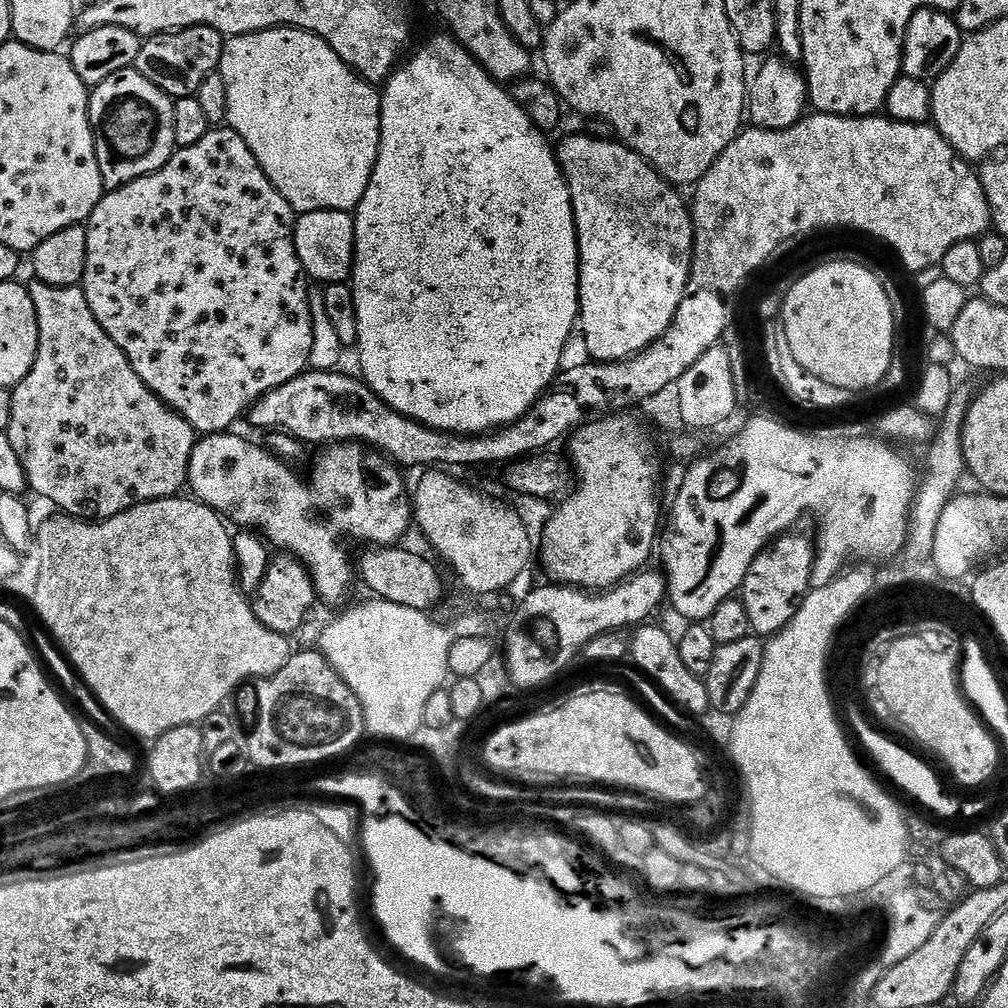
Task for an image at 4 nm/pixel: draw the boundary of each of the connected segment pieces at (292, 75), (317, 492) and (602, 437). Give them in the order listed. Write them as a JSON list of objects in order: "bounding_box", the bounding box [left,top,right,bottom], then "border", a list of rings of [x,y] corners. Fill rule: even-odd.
[{"bounding_box":[218,26,381,210],"border":[[[281,26],[267,28],[265,32],[251,32],[245,36],[230,36],[224,41],[222,58],[218,69],[221,78],[226,82],[226,102],[228,103],[227,127],[235,130],[250,146],[254,158],[258,158],[260,168],[270,178],[270,182],[286,198],[293,210],[309,209],[343,209],[355,210],[362,202],[362,194],[366,194],[366,186],[370,186],[372,171],[380,149],[380,97],[381,93],[373,85],[360,77],[355,70],[320,36],[301,28]]]},{"bounding_box":[187,434,414,604],"border":[[[204,434],[197,439],[194,450],[190,454],[190,470],[188,471],[187,487],[192,488],[191,495],[199,500],[201,504],[210,506],[215,512],[219,512],[224,517],[225,521],[231,522],[233,525],[239,526],[244,530],[255,530],[262,534],[263,539],[269,545],[272,544],[281,553],[287,554],[300,561],[308,570],[309,576],[312,578],[312,584],[316,587],[316,595],[321,601],[324,600],[328,604],[336,604],[348,591],[352,588],[352,576],[354,580],[354,564],[348,561],[348,552],[344,549],[344,539],[347,536],[353,536],[356,540],[365,540],[365,545],[368,546],[392,546],[403,538],[408,532],[408,527],[411,529],[414,524],[414,500],[410,495],[410,488],[404,485],[405,473],[401,471],[397,465],[393,464],[389,457],[384,453],[376,451],[374,448],[369,448],[363,442],[349,442],[347,444],[334,444],[323,449],[324,460],[320,460],[316,464],[316,469],[312,472],[312,481],[307,484],[298,473],[295,472],[291,463],[281,460],[273,455],[268,449],[259,444],[251,444],[248,440],[243,440],[240,436],[232,436],[233,434]]]},{"bounding_box":[538,414,662,590],"border":[[[609,414],[603,420],[595,420],[593,424],[585,424],[584,427],[577,428],[575,432],[571,433],[572,456],[570,455],[570,463],[574,469],[574,476],[578,483],[567,496],[563,497],[555,505],[555,507],[557,506],[556,513],[549,518],[548,525],[544,528],[544,549],[541,552],[539,549],[538,552],[539,559],[540,556],[544,559],[544,572],[548,575],[547,579],[551,583],[581,590],[613,588],[614,585],[620,584],[628,576],[641,571],[647,565],[644,563],[651,556],[654,556],[654,549],[658,544],[658,533],[662,528],[662,516],[660,520],[660,492],[656,489],[656,479],[660,476],[660,456],[656,453],[655,446],[648,444],[647,438],[640,433],[639,422],[634,417],[628,415],[632,414]]]}]

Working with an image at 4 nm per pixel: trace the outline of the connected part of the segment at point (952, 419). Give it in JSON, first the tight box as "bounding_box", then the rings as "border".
{"bounding_box":[911,380,982,560],"border":[[[964,380],[957,381],[950,396],[950,403],[945,412],[940,416],[936,436],[928,446],[928,458],[926,460],[926,476],[919,481],[916,497],[913,500],[911,527],[914,529],[914,542],[919,559],[930,560],[934,546],[934,535],[937,534],[938,521],[949,501],[957,493],[958,482],[965,477],[965,452],[962,446],[962,434],[964,433],[965,420],[968,417],[970,406],[979,394],[982,387],[981,381]]]}

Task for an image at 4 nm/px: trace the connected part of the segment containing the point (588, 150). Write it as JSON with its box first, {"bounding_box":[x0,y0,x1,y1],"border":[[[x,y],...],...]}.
{"bounding_box":[556,136,696,362],"border":[[[568,136],[561,144],[558,144],[556,159],[559,160],[560,168],[564,171],[566,182],[570,186],[578,242],[580,243],[580,319],[578,328],[581,333],[584,331],[584,344],[594,359],[619,362],[630,360],[639,352],[645,352],[654,341],[662,338],[662,334],[666,334],[666,330],[674,322],[674,316],[678,314],[678,306],[688,289],[688,279],[692,273],[692,246],[696,242],[696,235],[692,229],[692,213],[689,205],[676,193],[679,191],[627,144],[612,140],[599,140],[596,136]]]}

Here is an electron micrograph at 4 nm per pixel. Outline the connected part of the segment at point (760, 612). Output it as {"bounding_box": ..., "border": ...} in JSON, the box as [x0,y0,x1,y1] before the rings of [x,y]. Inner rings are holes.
{"bounding_box":[738,534,816,638],"border":[[[797,534],[777,536],[763,552],[754,558],[738,593],[738,599],[750,614],[752,632],[760,638],[771,638],[781,632],[794,618],[800,601],[808,595],[812,582],[812,564],[816,550],[811,539]]]}

